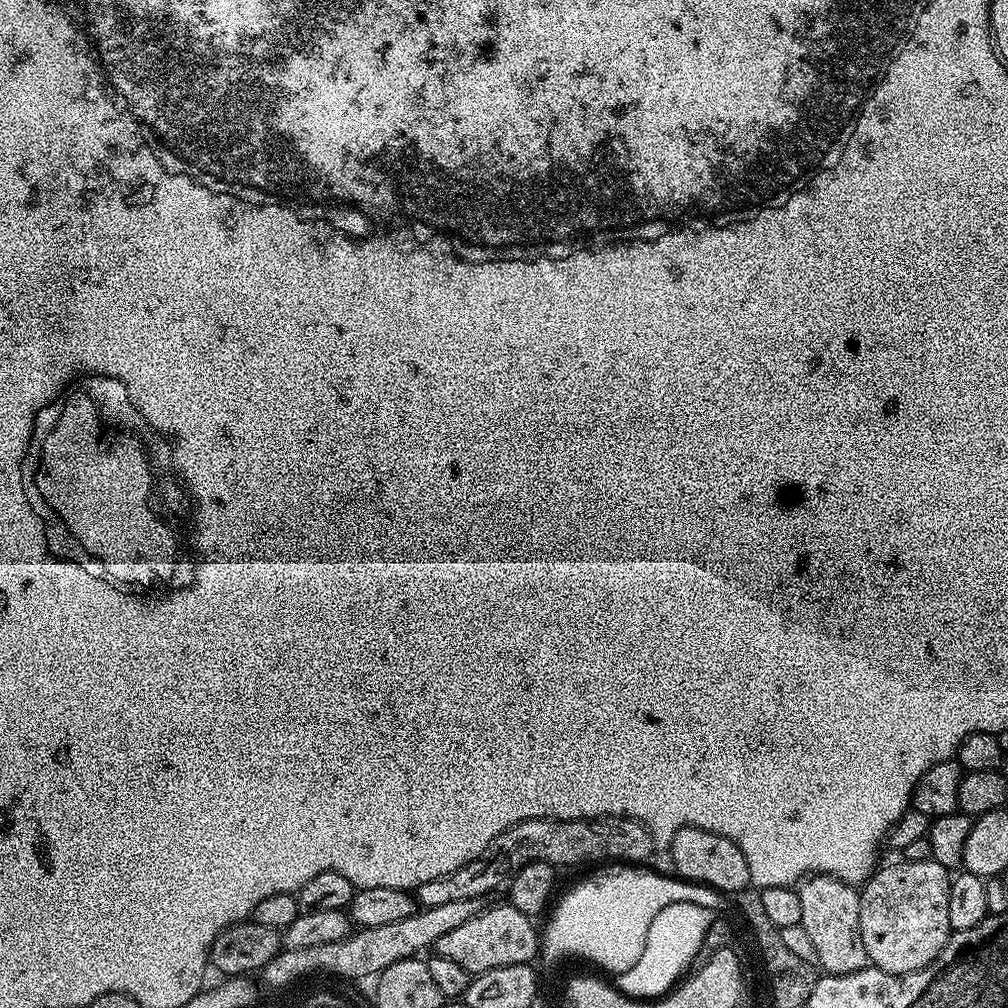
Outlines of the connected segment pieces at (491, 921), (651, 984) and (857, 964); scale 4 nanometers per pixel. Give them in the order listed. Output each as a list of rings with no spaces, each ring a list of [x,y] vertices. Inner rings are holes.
[[[501,903],[501,908],[485,907],[470,922],[462,922],[455,930],[450,930],[450,934],[445,934],[438,938],[434,945],[435,955],[450,958],[450,962],[458,962],[458,966],[465,968],[470,974],[479,974],[486,970],[494,970],[498,966],[514,966],[515,964],[532,964],[538,956],[538,928],[534,925],[533,917],[522,914],[511,904]]]
[[[700,902],[662,909],[657,914],[656,924],[651,928],[648,948],[645,949],[640,964],[618,976],[620,991],[637,999],[657,999],[667,995],[683,977],[682,972],[693,965],[696,954],[701,948],[702,939],[706,936],[706,930],[712,925],[713,919],[713,911]]]
[[[812,874],[800,882],[797,892],[802,904],[800,923],[814,943],[819,967],[829,975],[838,976],[867,967],[861,936],[859,891],[836,877]]]

